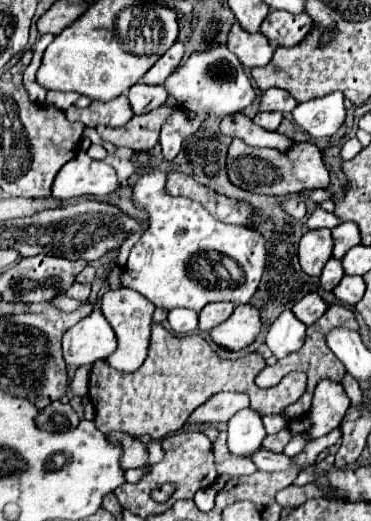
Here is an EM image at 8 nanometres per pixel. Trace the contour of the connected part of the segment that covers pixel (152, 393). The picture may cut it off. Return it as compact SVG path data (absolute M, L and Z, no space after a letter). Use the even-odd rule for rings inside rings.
M154 323L150 351L138 371L122 373L104 365L104 361L94 363L88 385L88 397L96 409L94 423L102 433L122 431L132 437L150 435L152 439L162 439L180 431L196 407L204 405L212 395L222 391L246 393L252 409L260 415L282 415L284 409L296 403L304 393L306 377L304 373L290 373L278 383L278 387L260 389L256 387L254 377L264 367L266 363L258 353L250 353L236 361L224 361L200 335L174 337L162 325Z

